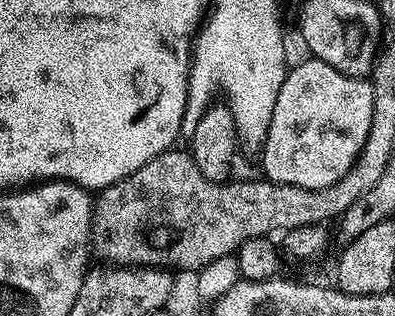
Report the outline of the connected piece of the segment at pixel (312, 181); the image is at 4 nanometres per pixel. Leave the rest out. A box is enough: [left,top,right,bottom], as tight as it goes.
[261,59,373,188]

